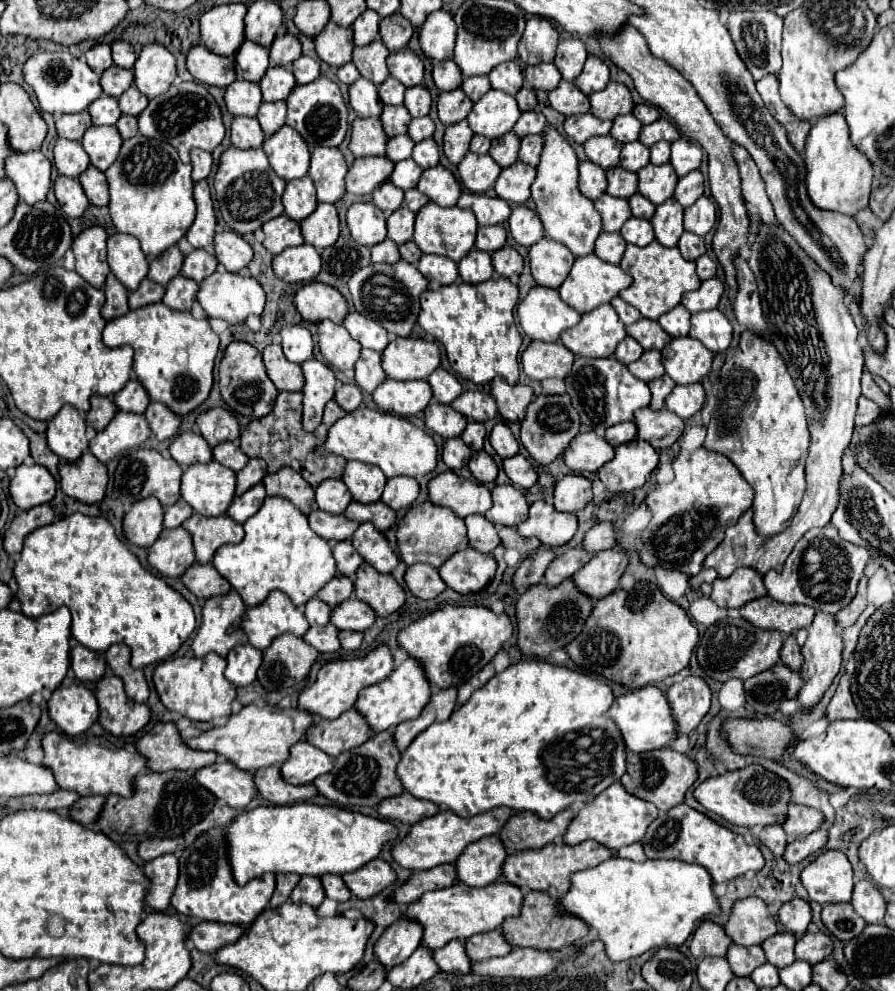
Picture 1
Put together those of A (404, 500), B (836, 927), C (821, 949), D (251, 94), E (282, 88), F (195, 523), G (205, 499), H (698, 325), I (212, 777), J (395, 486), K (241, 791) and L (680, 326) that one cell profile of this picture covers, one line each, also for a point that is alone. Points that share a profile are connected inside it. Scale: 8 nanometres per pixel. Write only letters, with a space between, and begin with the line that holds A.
A J
B
C
D
E
F
G
H
I K
L

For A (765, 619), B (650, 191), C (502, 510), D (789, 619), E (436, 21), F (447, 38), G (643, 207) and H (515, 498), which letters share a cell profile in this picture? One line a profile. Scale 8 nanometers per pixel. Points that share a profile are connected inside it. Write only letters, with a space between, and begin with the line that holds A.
A D
B
C H
E F
G

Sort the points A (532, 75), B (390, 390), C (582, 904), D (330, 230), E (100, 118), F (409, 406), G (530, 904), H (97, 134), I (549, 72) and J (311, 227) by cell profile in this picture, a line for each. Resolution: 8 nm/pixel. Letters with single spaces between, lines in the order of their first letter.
A I
B F
C
D J
E
G
H

